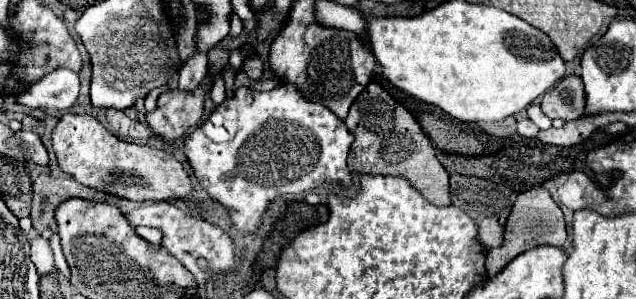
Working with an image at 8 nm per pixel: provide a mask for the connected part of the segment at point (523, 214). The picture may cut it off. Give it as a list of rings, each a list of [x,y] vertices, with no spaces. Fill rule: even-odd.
[[[533,187],[527,189],[523,193],[519,193],[513,211],[509,215],[507,227],[505,227],[505,241],[501,247],[491,249],[491,253],[487,251],[487,261],[485,261],[485,269],[489,273],[489,277],[495,277],[497,273],[501,273],[501,269],[513,261],[517,255],[521,255],[525,249],[533,249],[533,247],[541,247],[541,245],[553,245],[553,247],[563,247],[565,243],[565,221],[563,221],[563,211],[559,209],[559,205],[551,199],[549,191],[545,187]]]

